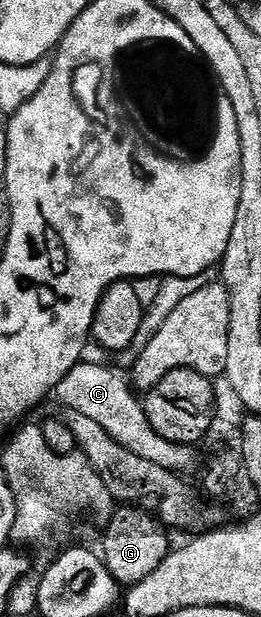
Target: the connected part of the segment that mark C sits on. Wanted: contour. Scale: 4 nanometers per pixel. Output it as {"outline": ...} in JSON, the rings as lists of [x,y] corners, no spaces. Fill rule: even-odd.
{"outline":[[[81,361],[56,387],[54,393],[62,401],[61,404],[93,418],[120,445],[125,446],[138,457],[177,473],[190,470],[196,463],[196,449],[189,444],[166,441],[150,424],[143,402],[131,384],[110,368],[88,362]]]}

